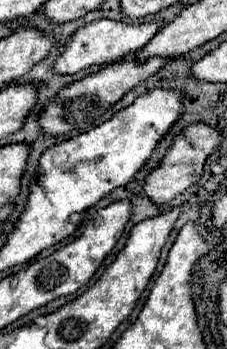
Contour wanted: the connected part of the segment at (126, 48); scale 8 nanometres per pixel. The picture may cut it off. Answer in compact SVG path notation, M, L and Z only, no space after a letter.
M110 19L92 21L84 27L80 27L70 37L64 51L56 57L52 71L62 73L62 75L72 75L90 65L108 65L108 63L120 61L122 57L142 49L156 35L158 29L160 29L160 23L140 23L138 25L138 23L122 23L122 21L110 21Z

